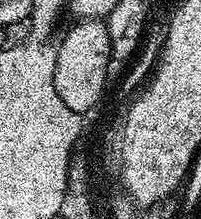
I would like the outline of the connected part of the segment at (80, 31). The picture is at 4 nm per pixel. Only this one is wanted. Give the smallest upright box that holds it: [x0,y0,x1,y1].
[53,19,113,109]

